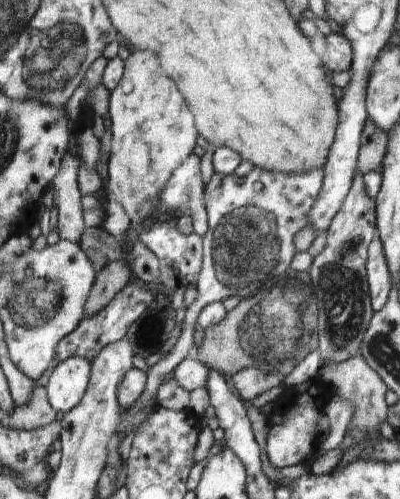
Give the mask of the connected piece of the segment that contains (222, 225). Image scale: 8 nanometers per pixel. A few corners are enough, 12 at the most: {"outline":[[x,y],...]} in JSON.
{"outline":[[324,171],[214,173],[197,298],[126,417],[193,354],[198,315],[296,254]]}

